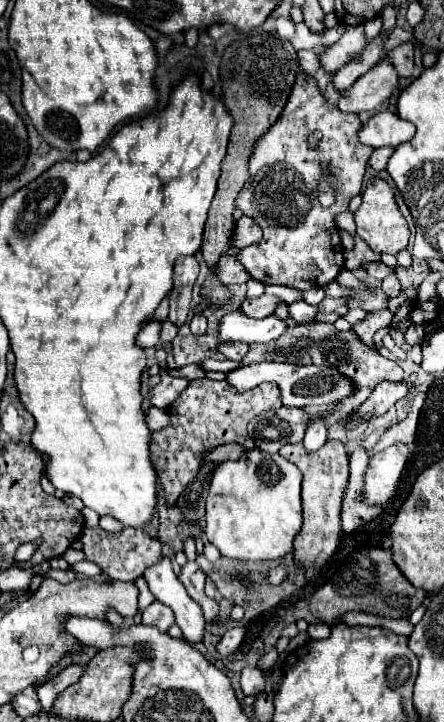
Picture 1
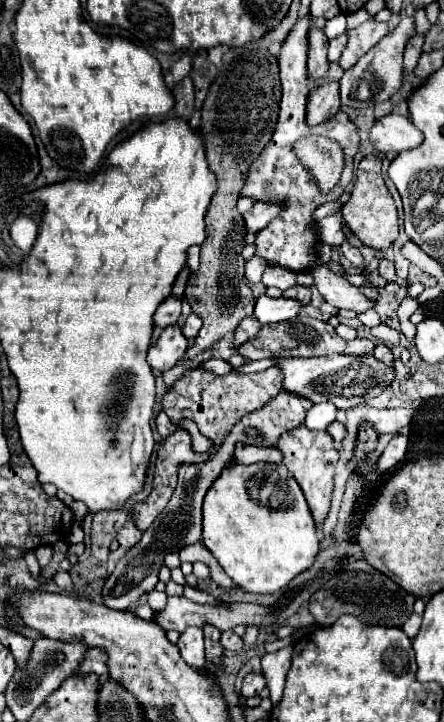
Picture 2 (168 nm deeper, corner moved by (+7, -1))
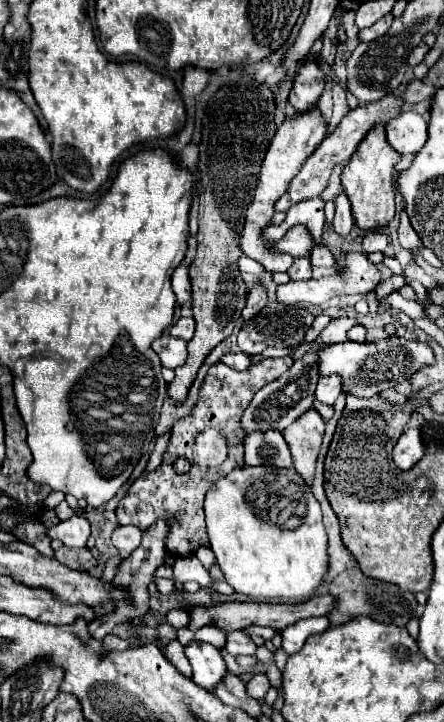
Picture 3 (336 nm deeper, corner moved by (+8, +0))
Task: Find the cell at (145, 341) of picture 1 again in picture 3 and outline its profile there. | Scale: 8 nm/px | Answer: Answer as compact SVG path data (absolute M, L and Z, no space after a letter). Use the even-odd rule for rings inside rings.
M184 262L172 274L172 290L176 294L176 306L184 306L186 302L190 302L190 280Z

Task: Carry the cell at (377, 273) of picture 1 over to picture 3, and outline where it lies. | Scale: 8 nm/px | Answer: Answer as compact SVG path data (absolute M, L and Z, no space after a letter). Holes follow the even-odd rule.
M340 194L338 198L334 198L336 202L336 216L334 216L334 232L340 236L348 236L354 228L354 220L352 220L352 212L350 212L350 202L346 198L346 194Z

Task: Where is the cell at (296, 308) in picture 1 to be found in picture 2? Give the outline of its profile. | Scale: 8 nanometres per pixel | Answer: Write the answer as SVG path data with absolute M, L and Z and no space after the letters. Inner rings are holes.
M293 285L291 289L287 289L287 291L283 291L283 293L287 293L287 297L299 299L299 301L301 301L301 303L305 303L305 305L309 305L309 303L311 303L311 289L309 289L309 287Z

